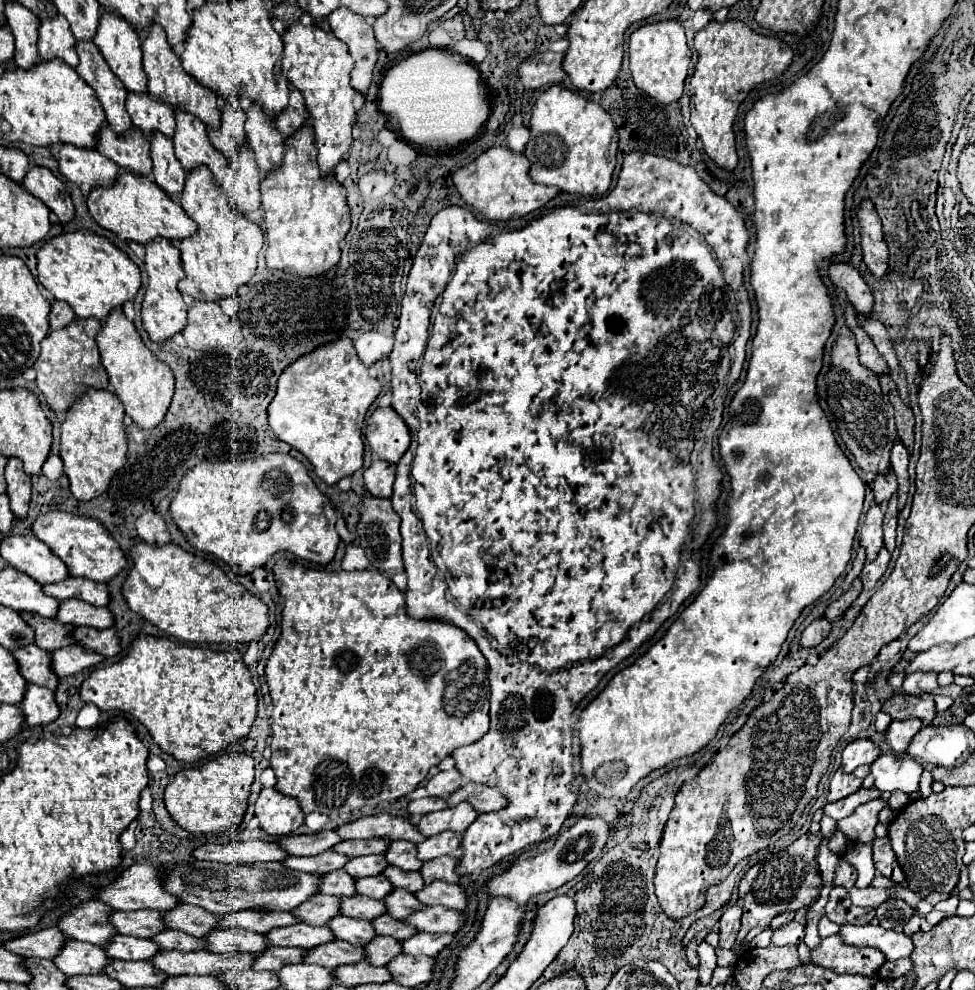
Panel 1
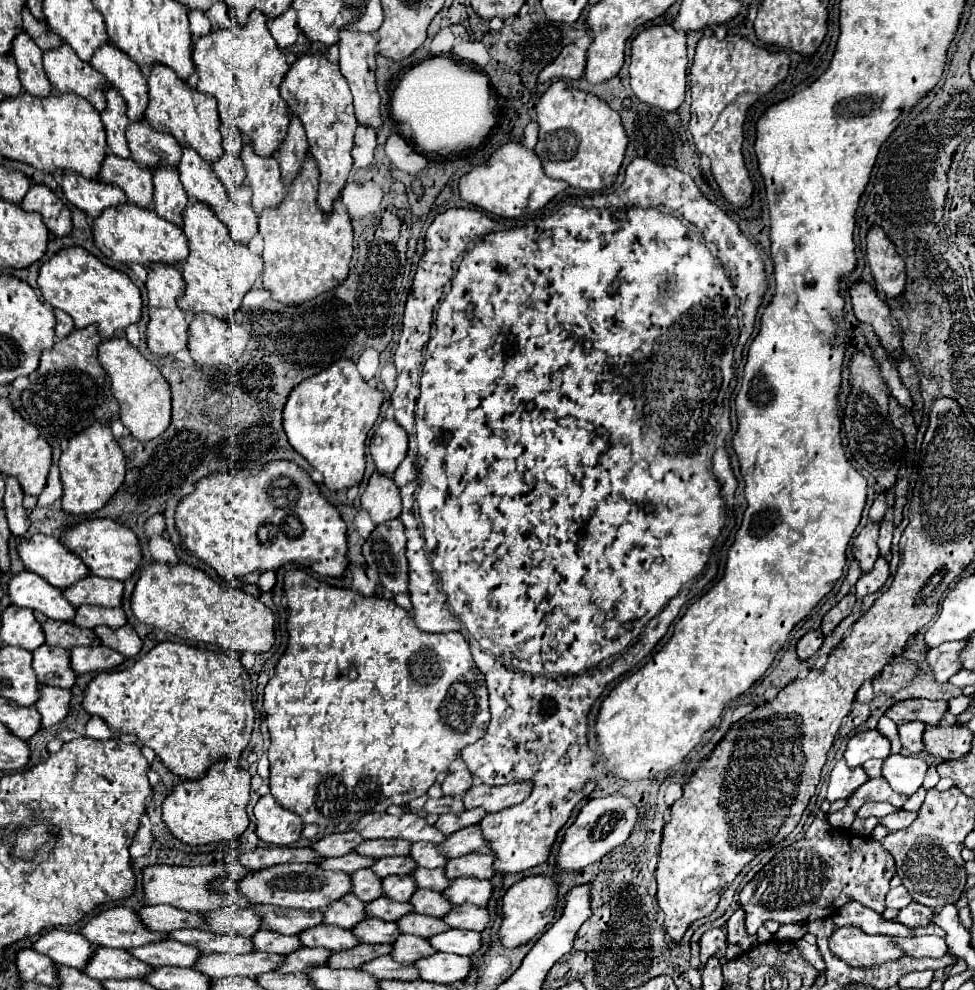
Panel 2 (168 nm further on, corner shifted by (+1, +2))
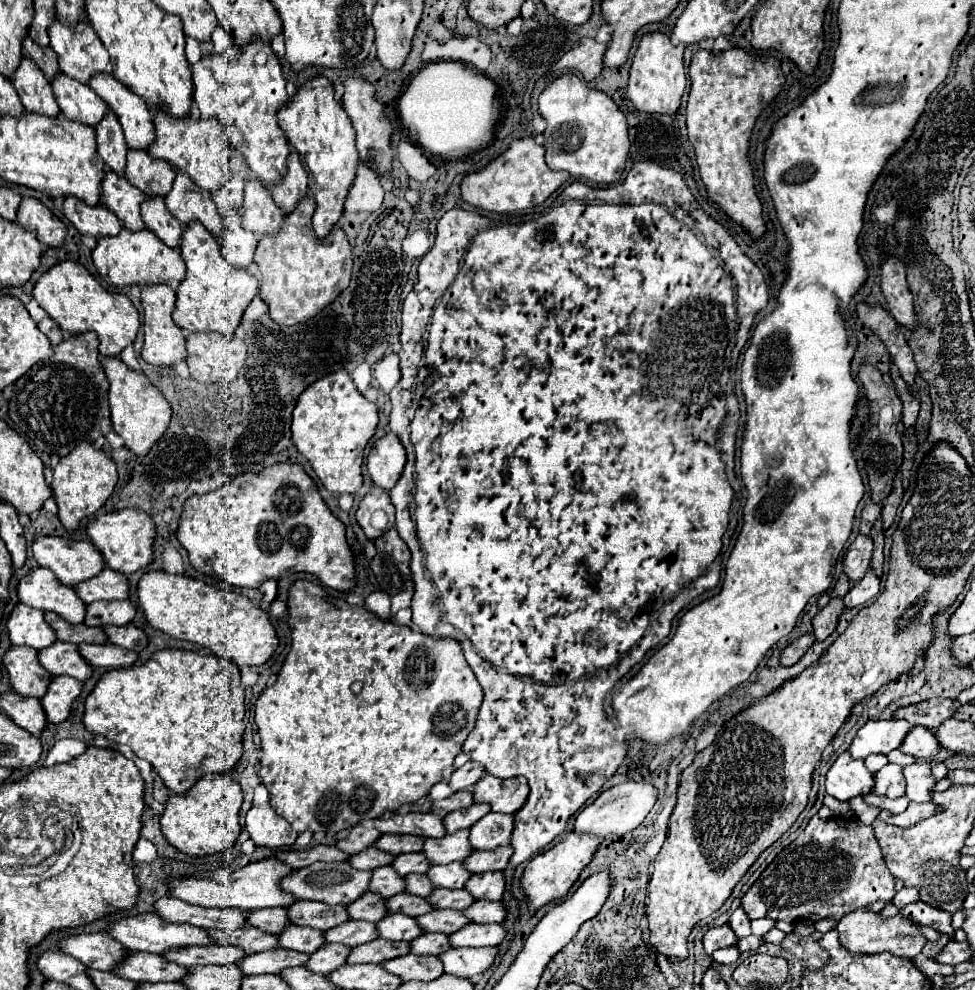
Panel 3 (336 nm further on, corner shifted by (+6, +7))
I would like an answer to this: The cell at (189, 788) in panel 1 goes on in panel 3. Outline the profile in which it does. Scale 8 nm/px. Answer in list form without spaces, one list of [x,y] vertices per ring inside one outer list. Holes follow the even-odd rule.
[[[227,773],[203,775],[187,793],[173,793],[161,815],[161,831],[165,839],[187,855],[211,855],[229,851],[239,833],[239,809],[243,803],[241,785]]]

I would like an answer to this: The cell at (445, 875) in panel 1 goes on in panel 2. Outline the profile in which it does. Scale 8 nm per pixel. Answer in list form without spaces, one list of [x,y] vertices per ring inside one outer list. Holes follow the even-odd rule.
[[[466,854],[460,858],[452,858],[446,864],[446,874],[450,880],[460,876],[476,876],[476,878],[492,878],[494,876],[494,860],[492,854]],[[456,874],[456,876],[454,876]]]

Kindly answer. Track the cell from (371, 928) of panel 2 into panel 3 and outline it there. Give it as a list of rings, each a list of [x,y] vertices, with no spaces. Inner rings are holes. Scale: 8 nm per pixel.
[[[399,913],[385,915],[381,921],[375,923],[375,927],[379,937],[391,939],[391,941],[409,941],[409,939],[415,939],[419,933],[423,933],[417,927],[417,921],[413,917],[399,915]]]

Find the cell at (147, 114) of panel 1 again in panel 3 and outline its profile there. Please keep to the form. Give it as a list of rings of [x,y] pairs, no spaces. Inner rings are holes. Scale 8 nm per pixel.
[[[129,149],[125,177],[147,197],[167,195],[171,191],[175,175],[175,167],[171,163],[165,163],[165,159],[155,159],[149,155],[149,151],[143,149]]]

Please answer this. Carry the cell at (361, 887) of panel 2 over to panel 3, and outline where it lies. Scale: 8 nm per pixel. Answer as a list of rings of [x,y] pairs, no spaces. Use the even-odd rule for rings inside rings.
[[[377,867],[371,871],[371,881],[369,881],[369,891],[379,893],[383,899],[389,899],[405,889],[403,877],[399,877],[393,867]]]

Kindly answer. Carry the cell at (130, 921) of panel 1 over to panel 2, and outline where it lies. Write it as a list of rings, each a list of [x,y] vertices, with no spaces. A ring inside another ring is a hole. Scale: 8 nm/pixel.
[[[144,906],[138,910],[142,922],[154,932],[172,932],[180,928],[204,928],[206,920],[198,912],[184,912],[174,906]]]

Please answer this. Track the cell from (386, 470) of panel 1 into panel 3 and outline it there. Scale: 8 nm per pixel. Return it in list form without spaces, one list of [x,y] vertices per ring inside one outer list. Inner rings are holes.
[[[373,485],[371,491],[363,497],[363,501],[359,503],[357,513],[355,513],[357,523],[363,527],[365,535],[367,535],[371,541],[373,541],[377,535],[381,535],[381,531],[373,529],[371,523],[369,523],[371,513],[373,513],[375,509],[383,509],[383,511],[387,513],[387,517],[389,517],[389,525],[393,525],[393,521],[395,521],[395,507],[393,507],[393,503],[391,503],[389,493],[383,491],[381,487],[377,487],[377,485]]]

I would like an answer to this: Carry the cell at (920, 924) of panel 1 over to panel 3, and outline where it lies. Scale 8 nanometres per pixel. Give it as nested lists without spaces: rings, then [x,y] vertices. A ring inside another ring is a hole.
[[[939,933],[939,939],[936,942],[928,940],[921,952],[926,957],[934,958],[949,941],[950,937],[948,935]]]

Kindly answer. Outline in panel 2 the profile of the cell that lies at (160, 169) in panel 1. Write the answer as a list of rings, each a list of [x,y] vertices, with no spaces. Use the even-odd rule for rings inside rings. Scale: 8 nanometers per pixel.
[[[158,168],[154,172],[152,210],[166,222],[182,226],[182,214],[186,204],[188,204],[188,196],[178,180],[178,172],[172,168]]]

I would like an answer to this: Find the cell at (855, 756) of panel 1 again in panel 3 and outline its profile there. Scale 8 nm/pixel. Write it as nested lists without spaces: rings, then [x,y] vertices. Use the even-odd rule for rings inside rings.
[[[889,719],[889,721],[867,721],[851,741],[849,755],[853,759],[865,759],[871,753],[887,755],[889,751],[897,749],[905,739],[907,731],[911,729],[909,723]]]

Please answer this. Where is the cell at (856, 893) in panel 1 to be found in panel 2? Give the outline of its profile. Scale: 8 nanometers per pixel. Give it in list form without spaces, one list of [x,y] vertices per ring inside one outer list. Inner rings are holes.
[[[898,886],[898,888],[890,890],[888,896],[886,896],[886,906],[888,906],[888,908],[896,908],[896,910],[900,910],[900,908],[908,906],[910,902],[912,902],[912,896],[906,892],[904,886]]]

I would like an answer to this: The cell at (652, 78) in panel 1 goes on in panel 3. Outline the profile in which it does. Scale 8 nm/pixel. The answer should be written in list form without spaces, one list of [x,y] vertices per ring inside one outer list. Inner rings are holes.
[[[659,31],[641,37],[629,69],[629,87],[627,87],[627,95],[639,111],[671,115],[679,109],[687,85],[685,67],[683,67],[683,49],[685,47],[673,45],[669,37]]]

